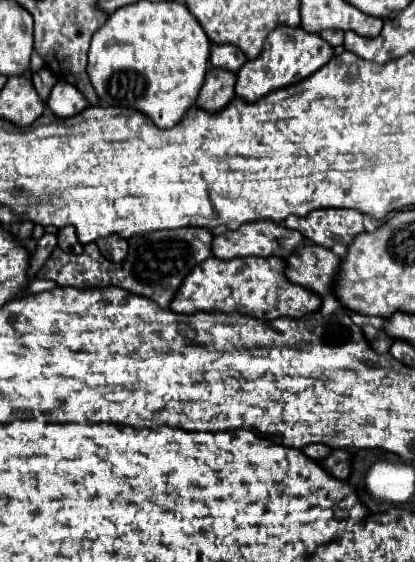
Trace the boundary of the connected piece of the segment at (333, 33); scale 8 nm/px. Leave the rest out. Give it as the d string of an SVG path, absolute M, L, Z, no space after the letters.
M322 30L320 36L322 36L322 38L324 38L332 48L340 46L342 40L344 40L344 32L342 32L342 30Z

